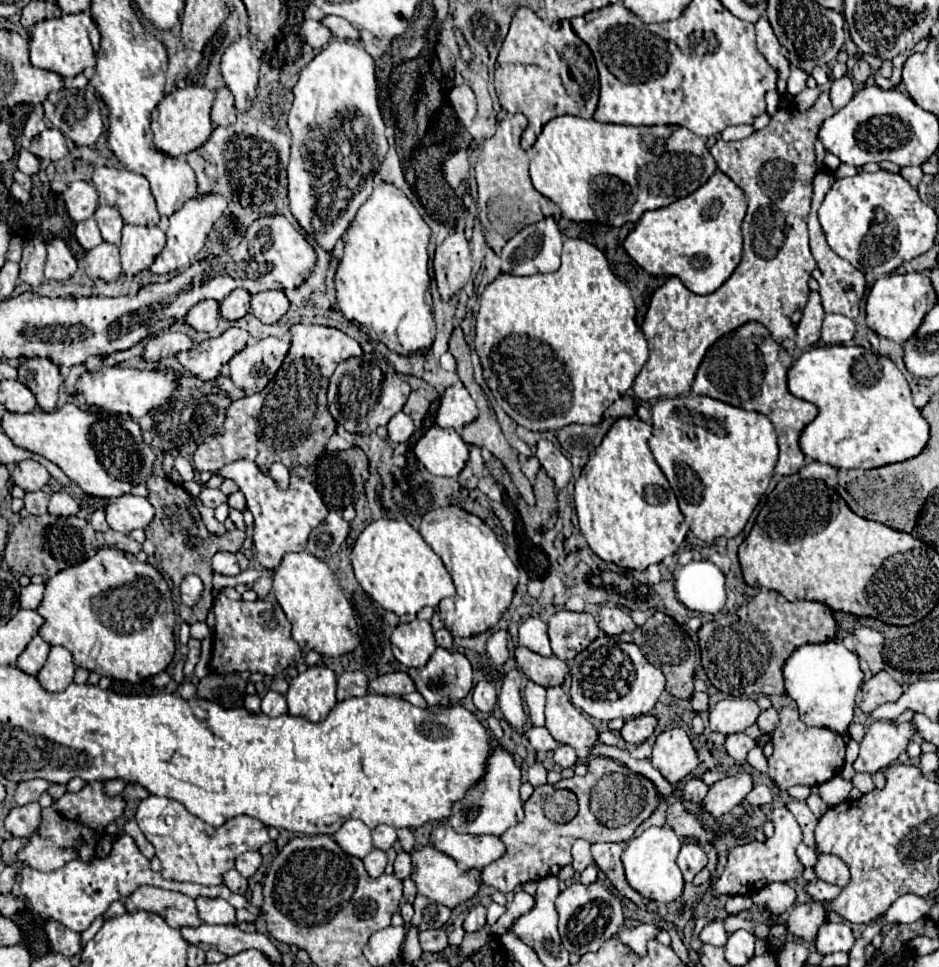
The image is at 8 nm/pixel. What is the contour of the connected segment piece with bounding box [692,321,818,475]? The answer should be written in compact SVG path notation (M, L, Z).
M750 321L734 329L732 333L722 335L706 351L698 367L696 379L692 383L692 391L698 395L708 395L724 403L742 407L746 411L760 411L772 421L778 433L778 449L780 449L776 463L778 475L798 473L804 467L804 453L800 451L798 437L802 429L818 415L816 405L798 399L788 391L786 385L788 359L784 359L784 353L786 351L772 339L770 331L762 323Z

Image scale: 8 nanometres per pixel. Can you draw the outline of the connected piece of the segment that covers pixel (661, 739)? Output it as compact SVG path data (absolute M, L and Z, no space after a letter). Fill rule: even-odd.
M680 727L662 731L656 737L650 761L670 783L682 781L698 767L696 749L692 747L688 733Z

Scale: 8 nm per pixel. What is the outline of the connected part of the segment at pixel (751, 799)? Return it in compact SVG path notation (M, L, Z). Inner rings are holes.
M756 785L746 797L744 797L746 803L750 805L766 805L766 803L772 803L774 797L772 797L772 789L768 785Z

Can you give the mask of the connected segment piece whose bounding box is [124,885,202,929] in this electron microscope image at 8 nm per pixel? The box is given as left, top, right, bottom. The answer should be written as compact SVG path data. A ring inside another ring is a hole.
M152 885L138 887L132 895L126 897L124 907L128 913L136 913L138 909L160 915L170 927L180 929L182 925L200 925L198 911L194 899L182 893L166 891Z

